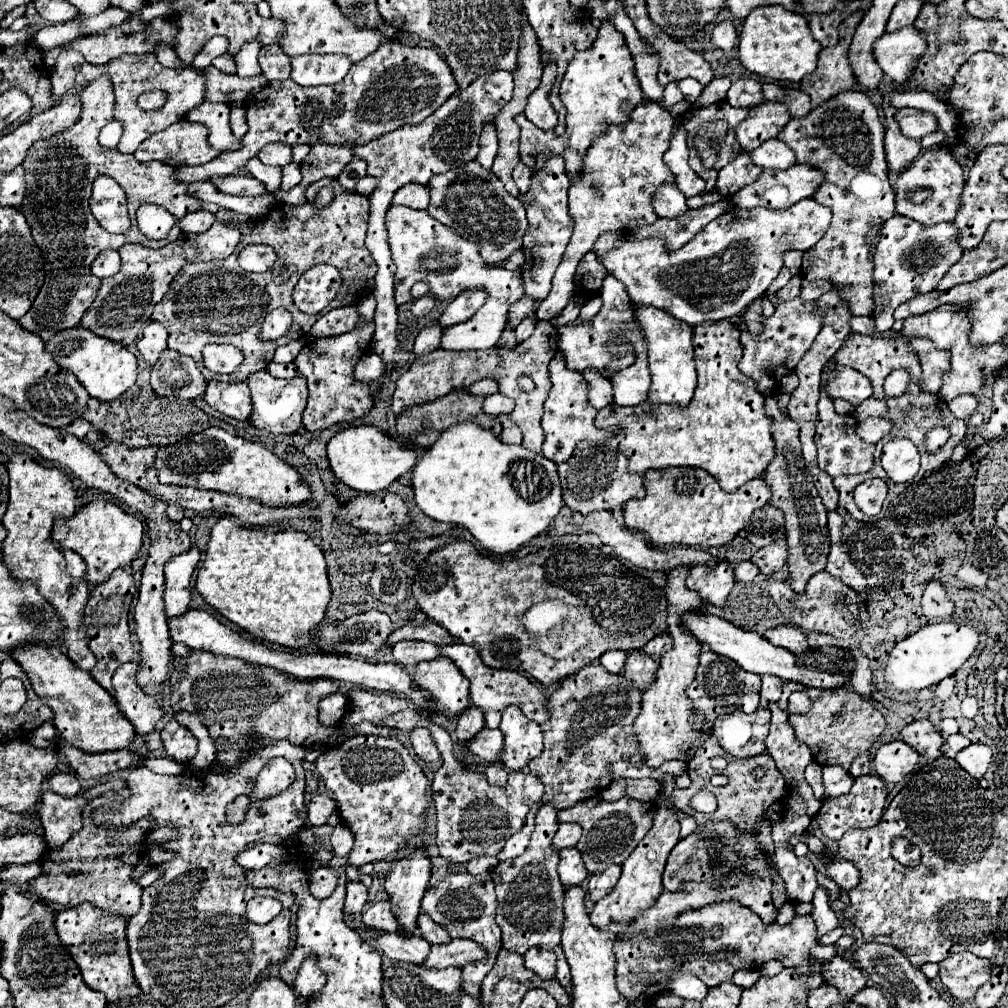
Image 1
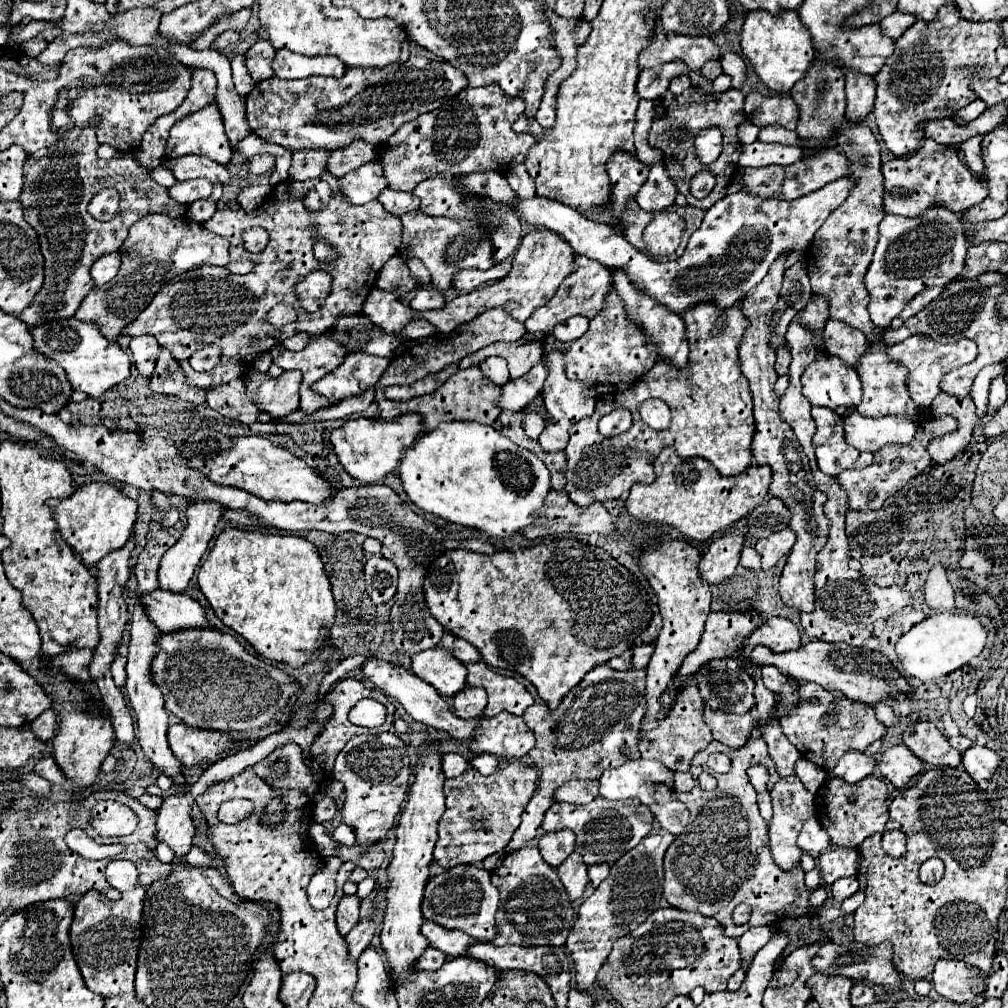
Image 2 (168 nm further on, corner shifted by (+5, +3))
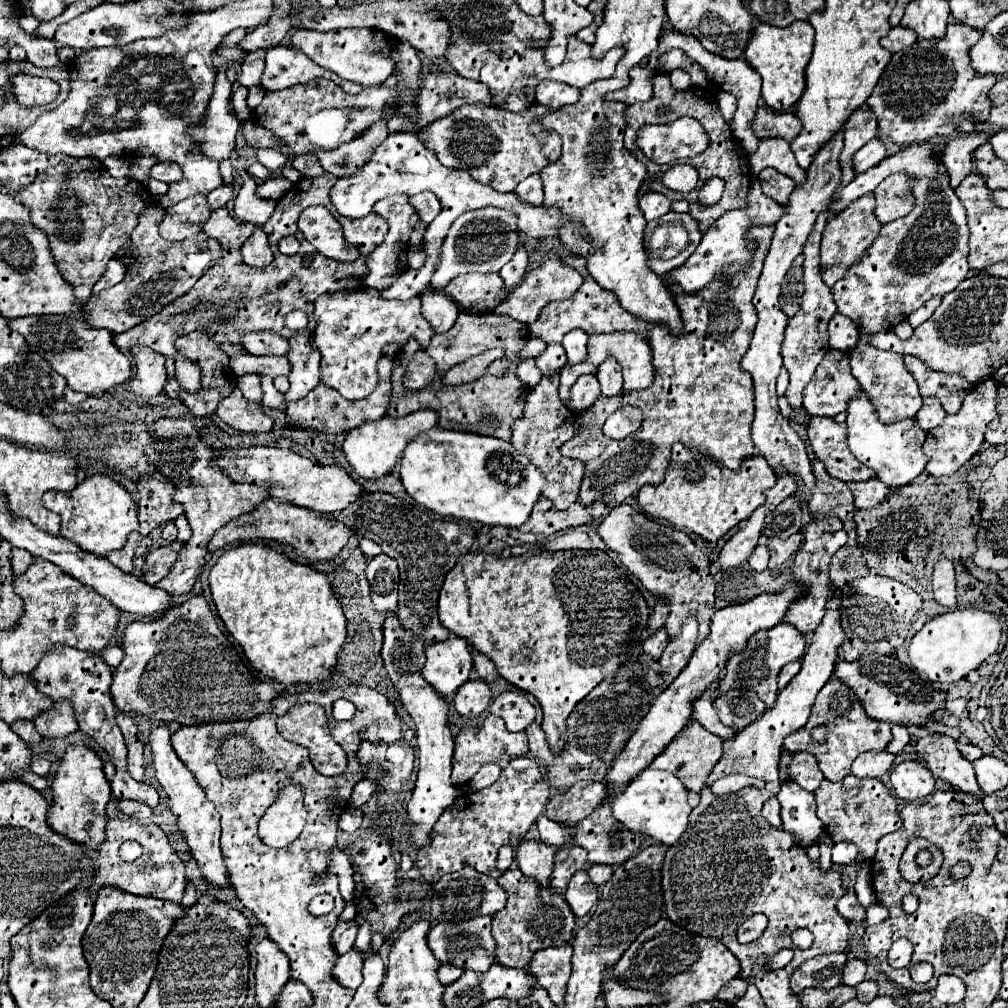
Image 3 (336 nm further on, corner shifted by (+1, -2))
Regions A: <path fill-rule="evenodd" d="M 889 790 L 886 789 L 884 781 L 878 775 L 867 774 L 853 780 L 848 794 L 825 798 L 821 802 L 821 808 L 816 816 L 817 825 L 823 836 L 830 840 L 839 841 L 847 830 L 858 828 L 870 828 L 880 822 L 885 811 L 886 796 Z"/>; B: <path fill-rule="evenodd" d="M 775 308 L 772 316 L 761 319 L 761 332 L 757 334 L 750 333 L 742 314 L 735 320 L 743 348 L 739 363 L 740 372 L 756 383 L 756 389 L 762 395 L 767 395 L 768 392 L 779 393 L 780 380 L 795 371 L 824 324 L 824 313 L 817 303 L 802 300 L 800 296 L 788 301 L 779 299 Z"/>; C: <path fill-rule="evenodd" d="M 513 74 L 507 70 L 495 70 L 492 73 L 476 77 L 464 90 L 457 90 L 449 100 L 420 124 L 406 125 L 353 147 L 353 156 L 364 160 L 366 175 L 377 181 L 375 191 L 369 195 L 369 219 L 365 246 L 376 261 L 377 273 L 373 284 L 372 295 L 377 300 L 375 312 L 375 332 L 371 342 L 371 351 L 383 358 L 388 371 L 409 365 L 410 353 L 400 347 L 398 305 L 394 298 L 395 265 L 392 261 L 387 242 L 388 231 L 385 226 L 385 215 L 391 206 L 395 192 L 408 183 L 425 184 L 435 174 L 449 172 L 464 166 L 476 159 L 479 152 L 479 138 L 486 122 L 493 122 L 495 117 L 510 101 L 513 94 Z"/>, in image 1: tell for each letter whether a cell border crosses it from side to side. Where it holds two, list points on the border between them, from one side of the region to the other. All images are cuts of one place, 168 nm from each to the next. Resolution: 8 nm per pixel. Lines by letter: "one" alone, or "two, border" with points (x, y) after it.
A: one
B: one
C: one

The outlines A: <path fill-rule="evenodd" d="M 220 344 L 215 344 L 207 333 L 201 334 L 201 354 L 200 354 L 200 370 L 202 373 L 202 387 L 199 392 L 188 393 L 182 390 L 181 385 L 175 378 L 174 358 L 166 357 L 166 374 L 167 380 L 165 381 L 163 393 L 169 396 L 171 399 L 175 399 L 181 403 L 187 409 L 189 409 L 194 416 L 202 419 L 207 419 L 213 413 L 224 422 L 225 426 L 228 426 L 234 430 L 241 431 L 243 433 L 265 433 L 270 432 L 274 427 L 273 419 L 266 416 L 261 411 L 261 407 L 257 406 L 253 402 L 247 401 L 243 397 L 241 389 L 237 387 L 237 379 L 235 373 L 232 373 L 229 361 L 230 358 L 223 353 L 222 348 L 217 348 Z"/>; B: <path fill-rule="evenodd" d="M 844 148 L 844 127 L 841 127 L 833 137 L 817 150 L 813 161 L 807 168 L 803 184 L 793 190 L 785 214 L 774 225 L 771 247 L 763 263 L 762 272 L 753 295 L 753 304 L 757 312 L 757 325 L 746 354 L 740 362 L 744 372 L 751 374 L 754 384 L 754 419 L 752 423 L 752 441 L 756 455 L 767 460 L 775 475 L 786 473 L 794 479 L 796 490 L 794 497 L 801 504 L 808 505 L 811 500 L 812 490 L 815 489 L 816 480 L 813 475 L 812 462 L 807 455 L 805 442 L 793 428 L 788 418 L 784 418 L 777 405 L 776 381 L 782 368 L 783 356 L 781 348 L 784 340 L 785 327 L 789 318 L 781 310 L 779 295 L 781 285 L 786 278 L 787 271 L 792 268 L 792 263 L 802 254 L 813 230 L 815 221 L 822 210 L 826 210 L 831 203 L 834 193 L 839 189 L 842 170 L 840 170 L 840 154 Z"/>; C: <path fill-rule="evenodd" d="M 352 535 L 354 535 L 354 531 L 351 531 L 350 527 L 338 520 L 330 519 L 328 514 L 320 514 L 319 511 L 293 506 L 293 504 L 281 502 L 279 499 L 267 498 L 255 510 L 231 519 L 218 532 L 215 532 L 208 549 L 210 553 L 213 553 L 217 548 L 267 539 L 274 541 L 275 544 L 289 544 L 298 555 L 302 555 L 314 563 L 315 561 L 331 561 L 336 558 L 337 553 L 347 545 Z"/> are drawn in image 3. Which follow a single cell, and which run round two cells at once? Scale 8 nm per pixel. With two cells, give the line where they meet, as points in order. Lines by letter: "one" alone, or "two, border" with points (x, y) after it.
A: two, border (236, 387), (216, 405), (216, 412)
B: one
C: one

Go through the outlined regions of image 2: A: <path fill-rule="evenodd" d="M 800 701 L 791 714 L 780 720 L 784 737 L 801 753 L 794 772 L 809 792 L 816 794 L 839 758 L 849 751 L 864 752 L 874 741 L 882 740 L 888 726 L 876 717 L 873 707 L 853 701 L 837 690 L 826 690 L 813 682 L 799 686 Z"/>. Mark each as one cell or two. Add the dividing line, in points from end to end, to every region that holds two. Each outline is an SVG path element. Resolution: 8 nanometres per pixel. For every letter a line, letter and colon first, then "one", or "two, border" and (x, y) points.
A: two, border (801, 756), (805, 756), (825, 772)

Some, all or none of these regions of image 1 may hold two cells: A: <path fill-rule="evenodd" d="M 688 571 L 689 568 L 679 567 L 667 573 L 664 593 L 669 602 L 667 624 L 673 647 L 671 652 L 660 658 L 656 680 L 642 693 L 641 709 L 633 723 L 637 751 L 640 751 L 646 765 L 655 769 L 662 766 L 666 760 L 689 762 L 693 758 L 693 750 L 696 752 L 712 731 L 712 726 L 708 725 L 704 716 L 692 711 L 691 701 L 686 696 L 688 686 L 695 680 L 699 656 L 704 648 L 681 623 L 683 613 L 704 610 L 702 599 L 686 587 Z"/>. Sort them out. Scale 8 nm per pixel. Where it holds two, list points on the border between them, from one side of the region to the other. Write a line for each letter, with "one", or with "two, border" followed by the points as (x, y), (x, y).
A: one

